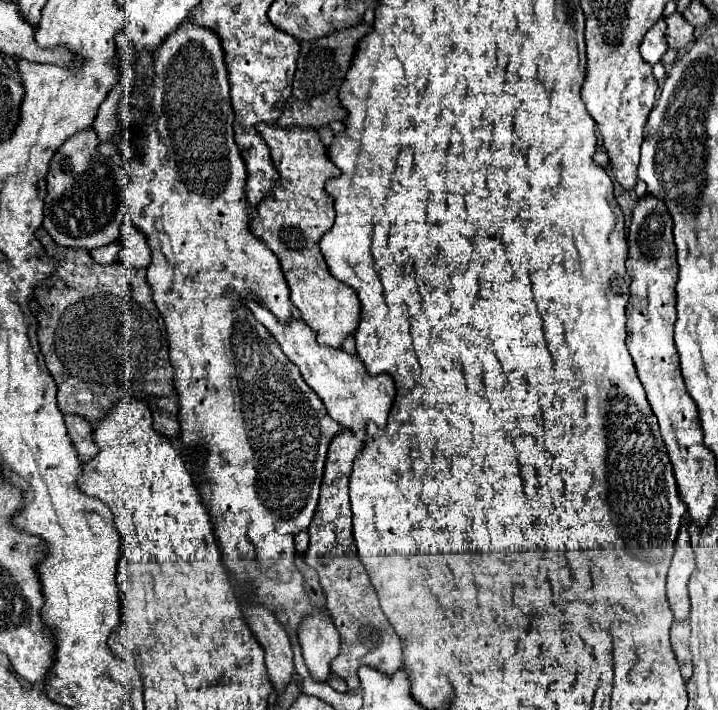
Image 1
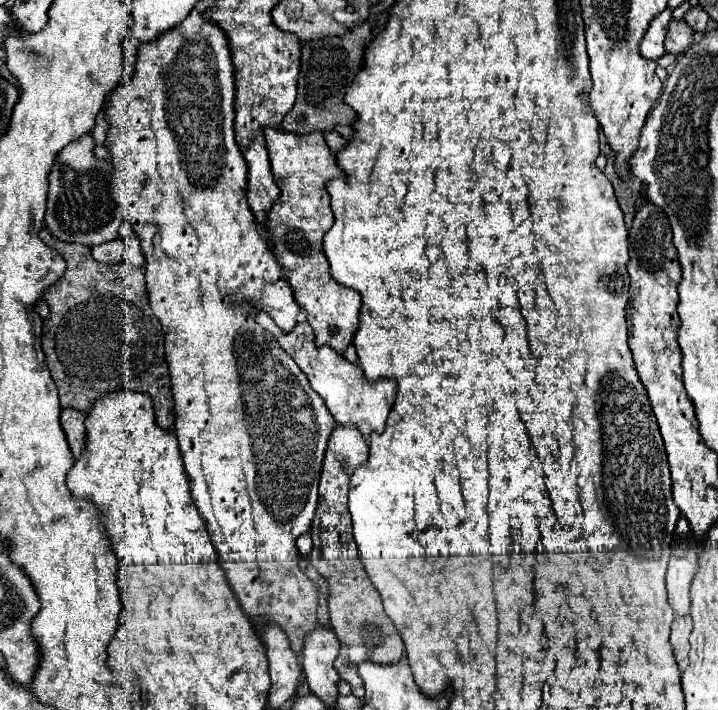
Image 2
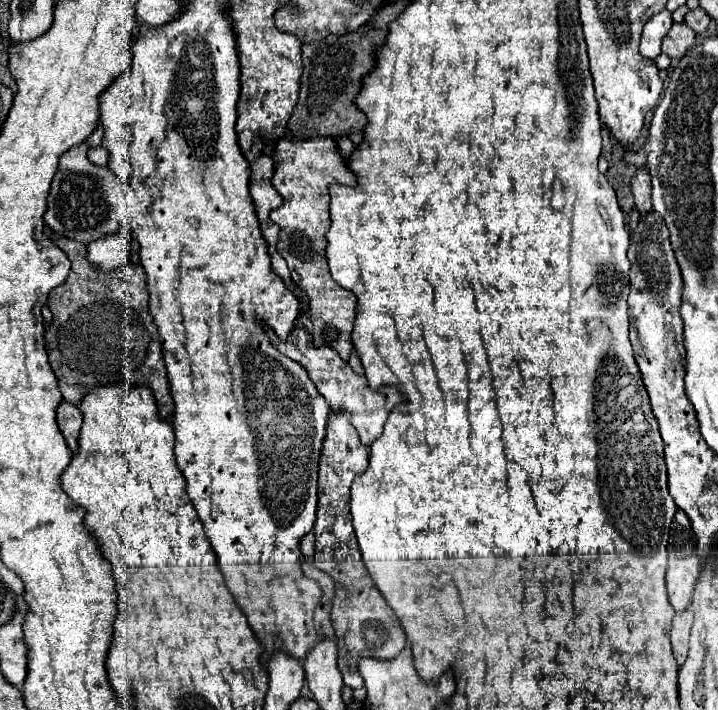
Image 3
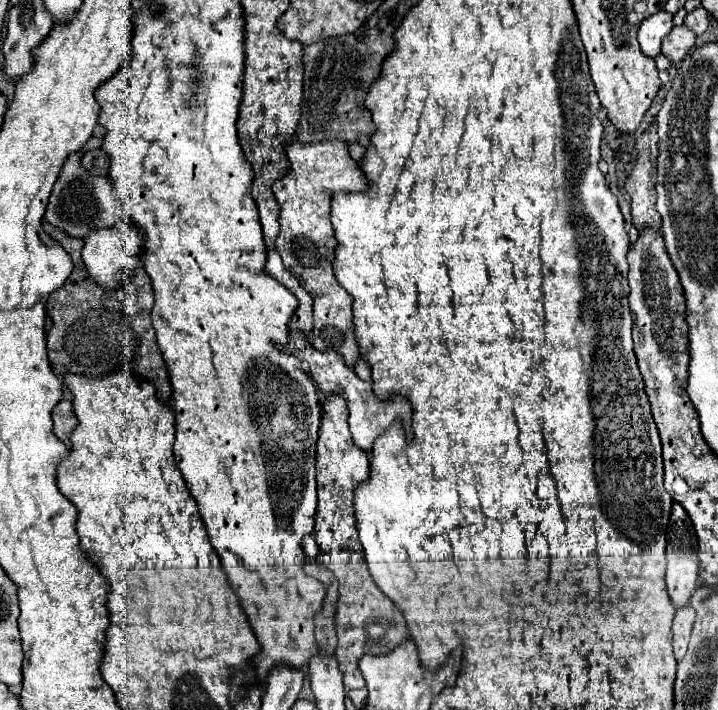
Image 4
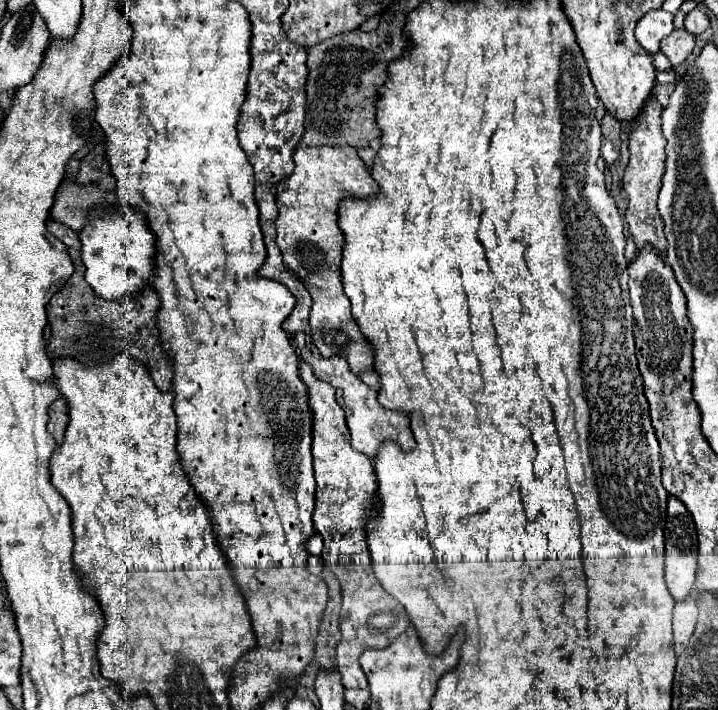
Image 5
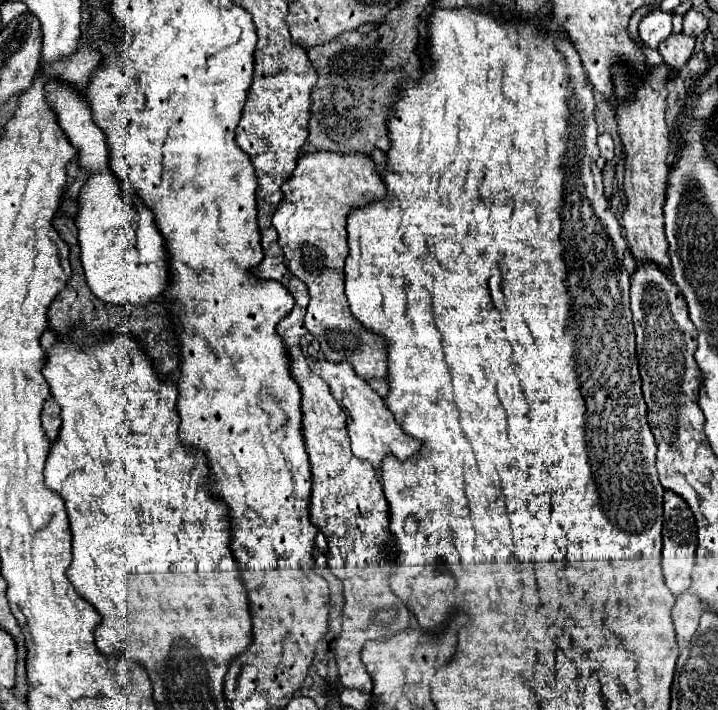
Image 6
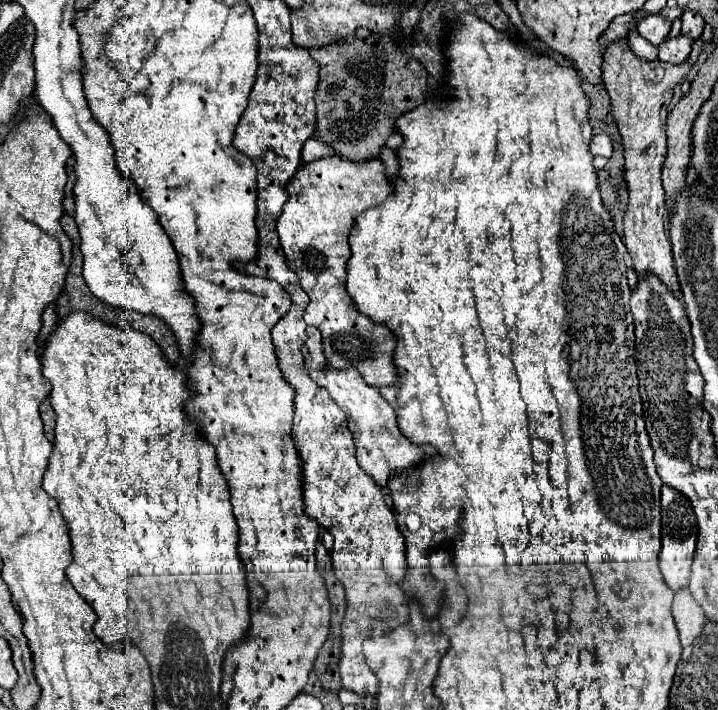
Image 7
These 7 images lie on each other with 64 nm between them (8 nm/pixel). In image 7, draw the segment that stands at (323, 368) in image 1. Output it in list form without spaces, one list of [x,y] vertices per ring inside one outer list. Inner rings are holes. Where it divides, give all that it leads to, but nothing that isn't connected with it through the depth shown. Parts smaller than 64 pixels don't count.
[[[326,366],[320,372],[320,384],[330,392],[332,400],[348,414],[348,430],[354,438],[356,448],[356,460],[358,464],[380,484],[386,488],[388,476],[392,472],[402,472],[404,468],[410,468],[428,456],[434,456],[436,450],[432,446],[418,446],[410,442],[396,424],[394,408],[380,396],[380,392],[368,384],[364,384],[360,372],[356,368],[332,368]]]

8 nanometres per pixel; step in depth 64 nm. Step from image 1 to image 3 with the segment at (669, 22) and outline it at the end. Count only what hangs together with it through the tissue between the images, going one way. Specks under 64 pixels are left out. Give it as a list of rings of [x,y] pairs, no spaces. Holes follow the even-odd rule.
[[[672,24],[662,42],[662,52],[666,52],[672,60],[678,60],[694,46],[694,36],[696,34],[686,24]]]

